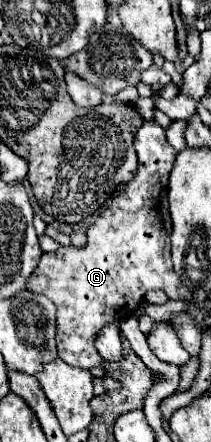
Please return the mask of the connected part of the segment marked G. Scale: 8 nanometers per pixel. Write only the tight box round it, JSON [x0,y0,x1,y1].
[26,121,192,369]

